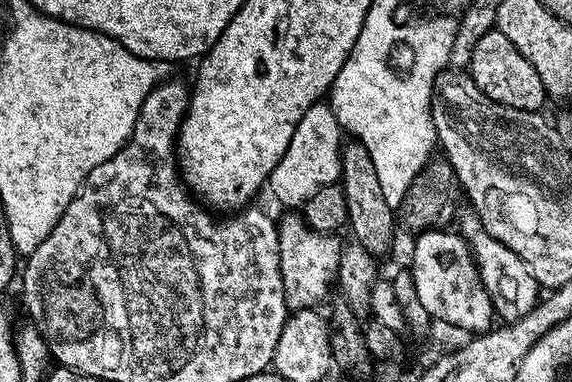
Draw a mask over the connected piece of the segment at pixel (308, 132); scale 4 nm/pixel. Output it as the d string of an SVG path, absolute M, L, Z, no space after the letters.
M326 101L314 102L309 112L301 116L301 124L297 124L297 132L293 132L289 148L285 148L285 156L281 156L269 179L269 190L271 186L272 196L281 205L287 206L283 208L302 207L309 196L317 192L317 188L333 186L340 181L342 160L339 134L341 135L339 121Z

